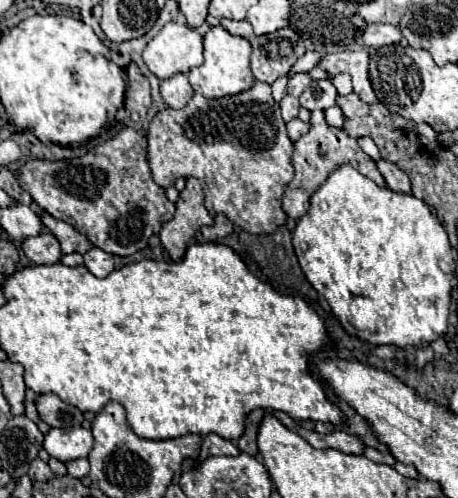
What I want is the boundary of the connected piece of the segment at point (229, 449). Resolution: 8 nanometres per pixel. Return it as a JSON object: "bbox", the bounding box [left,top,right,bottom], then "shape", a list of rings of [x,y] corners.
{"bbox":[200,434,240,458],"shape":[[[208,434],[204,436],[204,444],[202,444],[202,454],[200,458],[208,458],[208,456],[238,456],[240,450],[234,442],[220,438],[218,434]]]}

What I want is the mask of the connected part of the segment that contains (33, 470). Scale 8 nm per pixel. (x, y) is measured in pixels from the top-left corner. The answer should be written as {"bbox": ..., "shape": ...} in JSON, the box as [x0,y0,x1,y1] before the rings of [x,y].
{"bbox":[28,458,52,482],"shape":[[[34,458],[34,460],[30,462],[28,476],[30,476],[32,480],[40,480],[40,482],[44,482],[46,478],[52,476],[52,472],[50,472],[50,466],[48,466],[46,462],[42,462],[40,458]]]}

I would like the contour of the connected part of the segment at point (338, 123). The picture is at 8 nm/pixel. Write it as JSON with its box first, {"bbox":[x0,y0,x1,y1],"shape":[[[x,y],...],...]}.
{"bbox":[324,106,344,128],"shape":[[[330,106],[324,110],[326,114],[326,120],[330,122],[330,126],[336,126],[336,128],[342,128],[342,122],[344,122],[344,114],[340,110],[340,106]]]}

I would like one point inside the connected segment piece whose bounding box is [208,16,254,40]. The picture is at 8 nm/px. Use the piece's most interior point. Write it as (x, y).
(242, 28)

